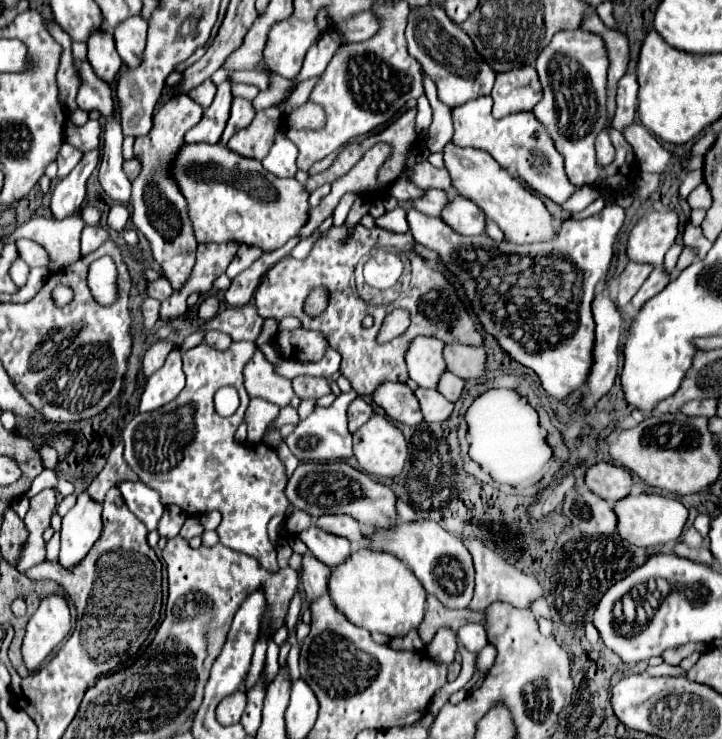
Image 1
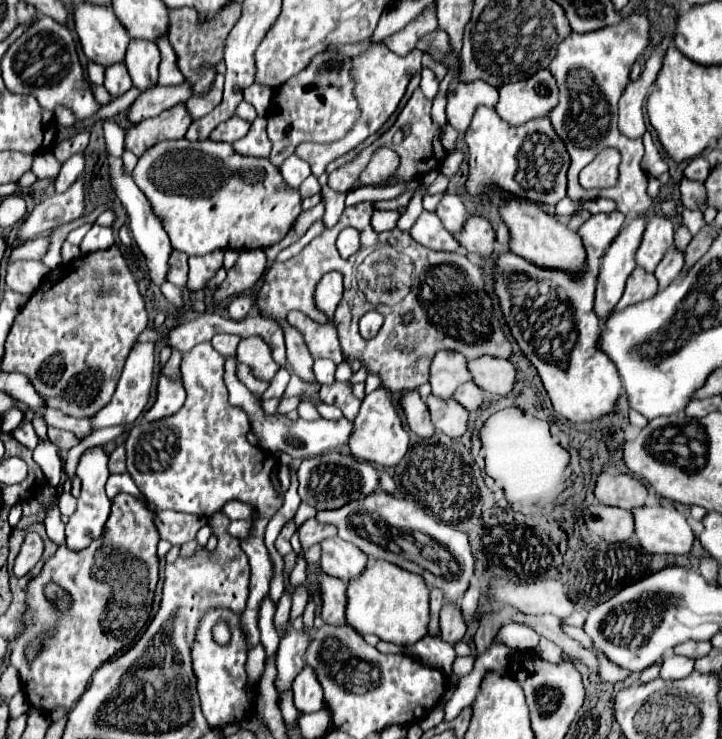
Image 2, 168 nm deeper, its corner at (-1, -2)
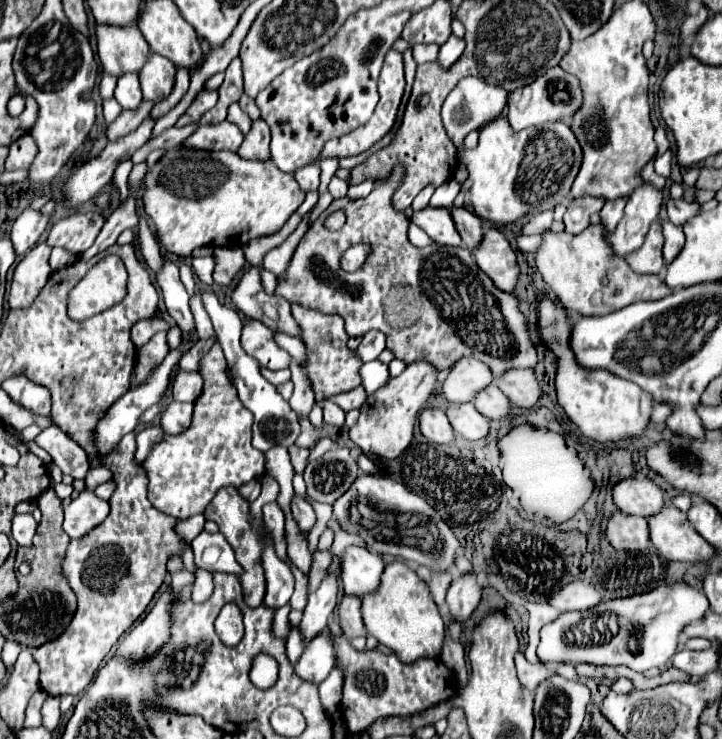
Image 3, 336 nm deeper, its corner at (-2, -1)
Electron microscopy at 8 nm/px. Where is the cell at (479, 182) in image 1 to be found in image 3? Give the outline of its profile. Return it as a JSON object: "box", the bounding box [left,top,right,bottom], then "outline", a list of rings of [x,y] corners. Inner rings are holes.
{"box":[536,225,672,317],"outline":[[[590,225],[580,235],[546,233],[536,253],[542,279],[552,287],[562,307],[588,317],[604,316],[636,301],[656,301],[672,293],[658,275],[638,275],[612,251],[602,225]]]}

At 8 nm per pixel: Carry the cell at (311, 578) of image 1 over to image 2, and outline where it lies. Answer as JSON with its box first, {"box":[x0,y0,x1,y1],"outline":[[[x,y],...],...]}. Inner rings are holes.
{"box":[317,572,347,624],"outline":[[[317,572],[317,584],[321,590],[321,618],[329,624],[347,624],[345,620],[345,580],[337,580],[325,572]]]}

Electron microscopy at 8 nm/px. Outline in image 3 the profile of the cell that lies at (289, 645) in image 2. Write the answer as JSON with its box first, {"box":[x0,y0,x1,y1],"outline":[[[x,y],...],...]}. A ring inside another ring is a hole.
{"box":[300,573,340,643],"outline":[[[330,573],[322,581],[322,585],[310,595],[308,605],[304,609],[302,623],[300,623],[300,629],[306,637],[306,643],[310,639],[314,639],[314,635],[318,635],[320,631],[324,631],[328,615],[334,611],[334,607],[338,603],[338,591],[340,591],[338,575]]]}

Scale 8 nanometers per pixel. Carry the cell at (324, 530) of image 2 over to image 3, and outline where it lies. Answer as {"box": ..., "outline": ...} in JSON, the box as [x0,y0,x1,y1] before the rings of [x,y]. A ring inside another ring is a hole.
{"box":[290,495,316,531],"outline":[[[294,495],[292,501],[290,501],[290,509],[292,509],[294,521],[298,523],[298,527],[300,527],[302,531],[312,529],[312,525],[316,523],[316,515],[314,515],[314,509],[310,507],[310,503],[308,503],[306,497]]]}

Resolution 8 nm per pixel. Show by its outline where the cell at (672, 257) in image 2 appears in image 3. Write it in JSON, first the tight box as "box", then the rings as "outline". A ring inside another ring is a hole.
{"box":[662,221,684,263],"outline":[[[664,221],[662,229],[664,229],[664,239],[666,239],[664,241],[664,259],[666,259],[666,263],[672,263],[674,257],[678,255],[678,251],[684,247],[684,231],[682,231],[682,227],[676,227],[670,221]]]}

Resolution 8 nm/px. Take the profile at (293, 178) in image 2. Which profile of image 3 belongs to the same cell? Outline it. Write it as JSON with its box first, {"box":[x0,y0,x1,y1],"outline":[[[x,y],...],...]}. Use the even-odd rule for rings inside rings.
{"box":[294,165,320,191],"outline":[[[310,165],[294,171],[294,177],[302,191],[318,191],[320,185],[320,165]]]}

